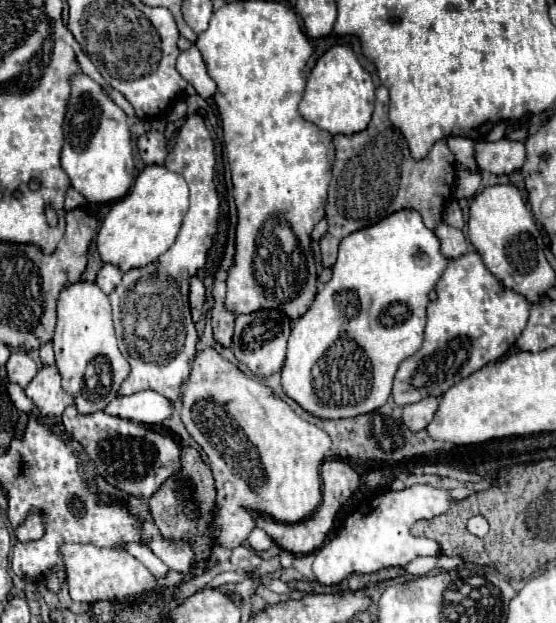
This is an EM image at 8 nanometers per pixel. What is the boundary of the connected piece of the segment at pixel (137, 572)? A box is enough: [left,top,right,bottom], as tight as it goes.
[60,544,152,602]

